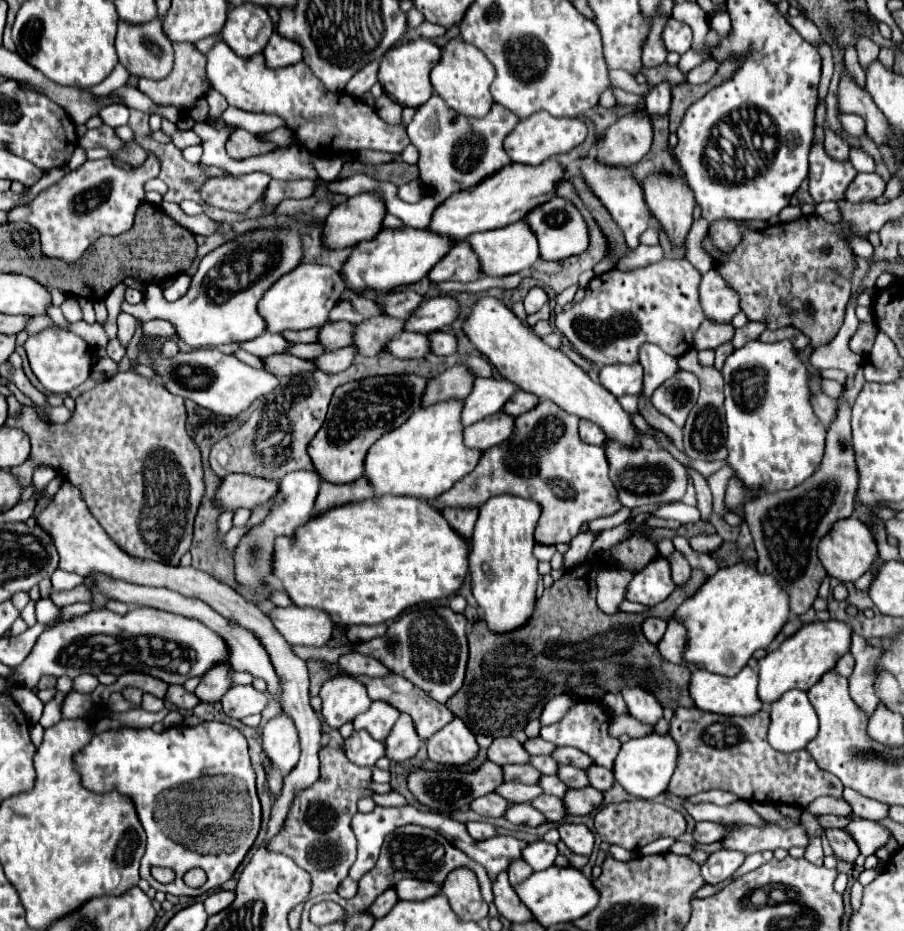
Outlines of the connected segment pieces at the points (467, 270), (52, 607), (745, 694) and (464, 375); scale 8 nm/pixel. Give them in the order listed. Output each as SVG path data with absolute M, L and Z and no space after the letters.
M458 242L430 272L430 282L442 282L442 280L458 280L458 282L474 282L478 280L482 272L478 272L478 256L474 256L474 250L470 244Z
M40 598L36 602L36 620L40 624L48 624L48 622L56 620L58 614L60 614L60 608L50 598Z
M690 666L692 672L692 680L690 680L690 696L694 698L696 706L704 712L716 712L716 714L726 714L726 716L752 716L754 712L762 710L762 700L756 692L758 688L758 674L750 668L744 666L740 670L740 674L736 674L734 678L726 678L720 674L712 674L712 672L704 672L700 668Z
M452 366L428 382L422 406L430 406L442 400L464 400L474 386L474 374L466 366Z

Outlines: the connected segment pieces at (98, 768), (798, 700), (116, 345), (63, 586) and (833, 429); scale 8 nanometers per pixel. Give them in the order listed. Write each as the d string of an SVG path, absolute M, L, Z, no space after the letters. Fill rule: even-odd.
M202 722L198 726L170 726L164 732L154 732L152 728L128 728L108 730L92 736L90 744L82 752L74 754L74 762L84 788L90 792L106 794L118 790L136 806L138 820L148 834L146 854L140 864L140 876L148 880L154 890L172 894L172 896L200 896L208 890L220 888L226 880L232 878L234 870L254 844L260 830L260 800L256 796L256 776L250 766L248 744L240 730L224 722ZM152 866L172 868L176 880L172 884L158 884L150 876ZM192 868L202 868L208 876L202 888L190 888L184 884L184 874Z
M788 690L770 704L770 732L768 742L780 752L794 752L806 748L806 744L818 732L816 712L802 690Z
M114 338L114 340L110 340L108 342L108 346L106 346L106 352L108 352L108 356L114 360L114 362L120 362L122 358L124 358L124 348L120 346L120 342Z
M56 570L52 574L52 588L56 592L62 592L62 590L72 590L76 586L80 586L84 582L82 576L74 574L74 572L62 572L62 570Z
M844 396L836 400L838 412L828 426L826 454L820 468L804 484L792 490L762 494L744 506L746 522L750 526L758 552L758 572L776 578L780 588L790 598L790 612L796 616L808 612L808 608L818 596L820 582L826 576L826 570L816 554L820 538L830 530L836 520L848 518L854 512L858 472L850 434L850 404Z

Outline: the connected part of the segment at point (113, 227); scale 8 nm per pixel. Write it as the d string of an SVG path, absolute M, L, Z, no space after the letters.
M148 154L142 166L130 170L112 164L110 158L86 160L78 170L68 172L60 182L40 192L30 206L10 212L10 222L28 222L40 232L46 256L78 260L100 236L118 236L132 228L138 204L144 202L144 184L160 174L160 160Z

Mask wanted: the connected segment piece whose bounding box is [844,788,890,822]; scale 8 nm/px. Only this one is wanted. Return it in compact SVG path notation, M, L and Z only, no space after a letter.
M844 788L844 798L852 804L852 810L856 816L864 818L864 820L872 820L872 822L880 822L884 818L888 818L888 804L876 802L872 798L866 798L850 788Z

